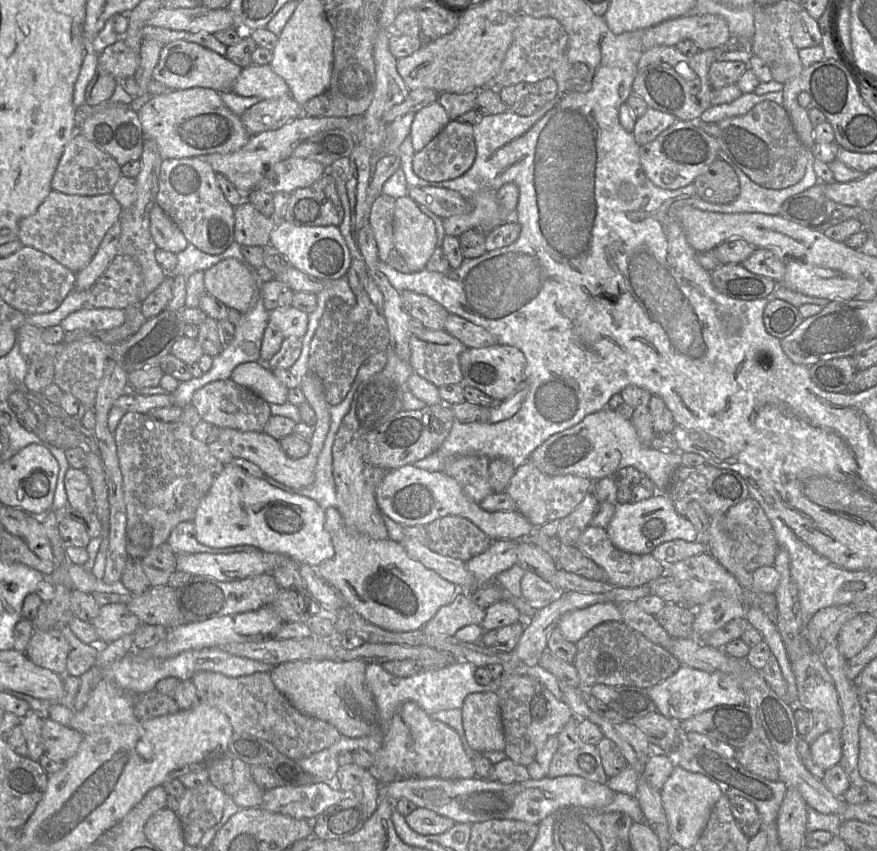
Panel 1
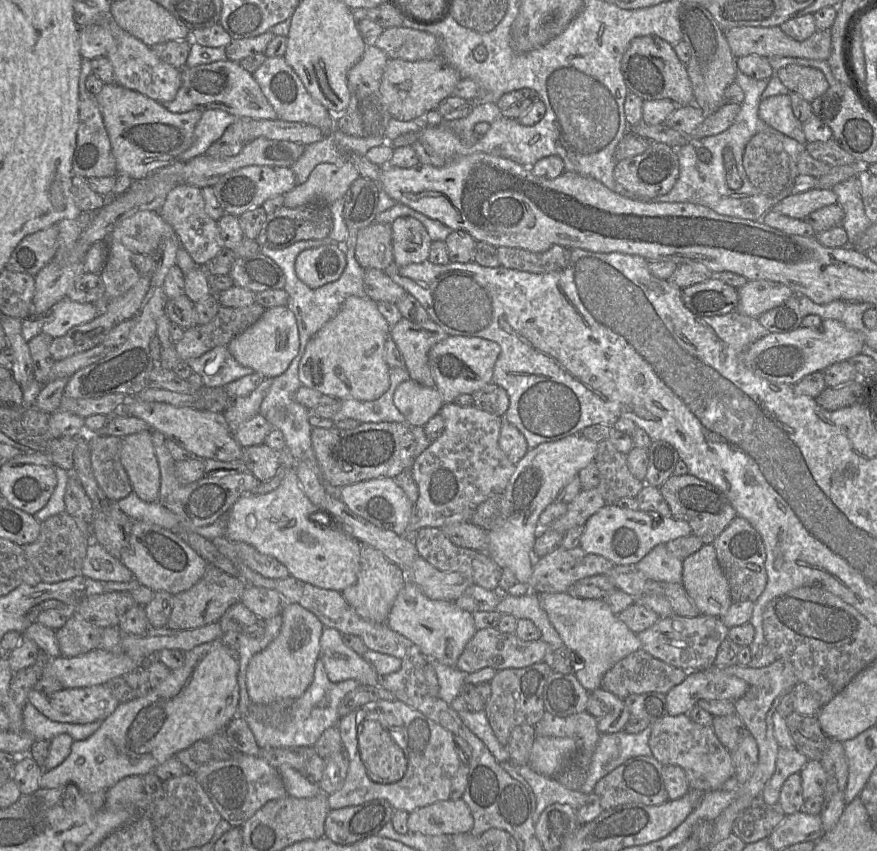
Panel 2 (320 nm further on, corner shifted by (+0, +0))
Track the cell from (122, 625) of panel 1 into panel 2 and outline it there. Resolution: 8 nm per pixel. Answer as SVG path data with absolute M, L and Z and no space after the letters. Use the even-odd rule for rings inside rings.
M71 615L64 626L56 630L61 656L76 657L98 649L103 629Z

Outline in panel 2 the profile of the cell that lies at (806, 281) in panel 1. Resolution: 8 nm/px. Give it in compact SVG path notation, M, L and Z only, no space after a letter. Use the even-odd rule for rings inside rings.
M748 280L738 289L739 301L734 311L745 316L758 318L794 295L786 285L768 280Z

